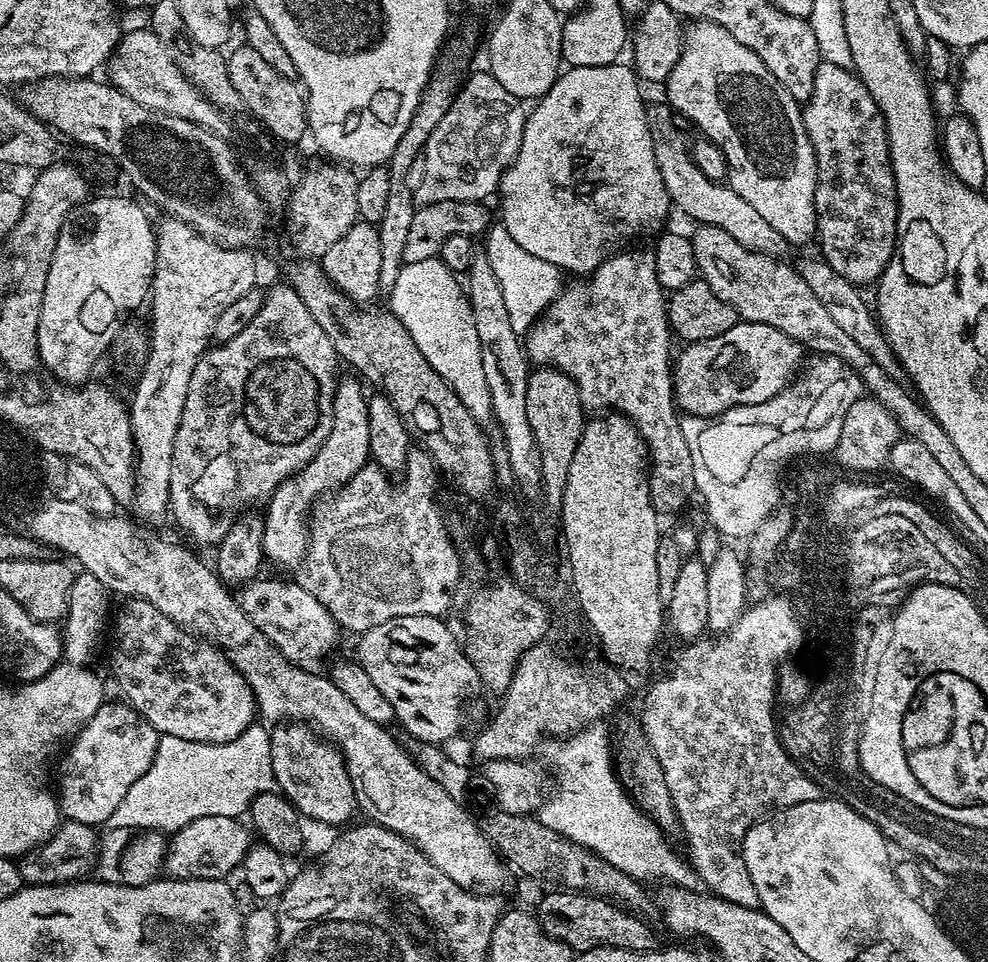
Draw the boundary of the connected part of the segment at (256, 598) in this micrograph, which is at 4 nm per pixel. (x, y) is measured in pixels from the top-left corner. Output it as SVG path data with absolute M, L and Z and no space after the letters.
M255 578L249 580L247 584L239 589L238 599L240 609L246 614L246 618L250 618L250 622L254 622L254 626L258 626L258 630L262 630L264 637L266 637L291 664L307 672L323 673L325 671L324 659L335 650L336 639L342 636L340 625L337 624L336 619L326 610L326 606L322 606L322 602L318 602L318 598L314 598L314 594L310 594L310 590L306 590L298 582L292 581L291 584L288 580L264 579L265 578Z

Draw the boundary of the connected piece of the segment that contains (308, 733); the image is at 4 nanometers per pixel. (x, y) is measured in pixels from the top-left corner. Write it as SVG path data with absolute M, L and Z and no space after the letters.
M303 722L277 723L270 735L270 762L276 787L282 795L301 817L308 819L309 816L320 824L347 825L353 819L352 812L357 811L356 795L339 748L321 738Z

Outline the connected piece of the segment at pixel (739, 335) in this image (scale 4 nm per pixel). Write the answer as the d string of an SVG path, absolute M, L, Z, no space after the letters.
M737 322L718 338L706 338L693 344L685 343L680 357L675 357L672 370L672 390L676 398L677 409L689 416L711 418L721 416L727 408L743 404L757 404L774 398L788 388L790 381L801 371L806 352L794 338L774 330L774 326Z

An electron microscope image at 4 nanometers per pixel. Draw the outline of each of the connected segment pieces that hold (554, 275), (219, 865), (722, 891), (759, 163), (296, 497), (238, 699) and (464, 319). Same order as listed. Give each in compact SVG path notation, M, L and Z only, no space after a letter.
M499 222L489 227L486 233L487 240L486 251L490 258L490 266L494 270L494 278L498 278L498 286L502 286L502 298L506 302L506 314L510 314L510 326L514 326L517 334L527 333L545 309L559 296L562 287L561 269L522 250L522 246L518 246L518 242L510 238L508 231Z
M235 816L194 818L194 822L171 833L168 850L164 853L163 871L178 880L223 880L231 877L231 872L243 865L250 847L249 829L244 829L240 823Z
M787 595L760 598L753 606L745 607L744 613L724 632L712 638L701 638L693 640L680 652L680 657L676 660L676 665L665 674L661 680L656 680L648 688L648 693L644 696L644 705L640 708L638 723L644 732L644 739L652 748L658 760L658 766L662 768L662 774L666 778L666 790L670 792L670 798L674 802L676 819L679 831L684 831L684 840L688 843L687 863L693 872L696 873L699 883L713 896L721 896L724 900L734 902L738 906L747 908L760 908L758 890L754 890L754 882L750 882L750 874L746 874L746 862L740 853L740 843L744 841L746 830L750 830L752 824L764 819L765 816L779 812L782 808L798 806L802 802L819 800L822 796L822 788L816 781L812 780L800 767L799 763L788 756L788 752L783 748L778 731L778 697L776 698L776 675L780 672L780 663L788 660L792 655L801 651L804 642L804 625L798 615L798 608Z
M692 20L684 29L682 54L674 70L670 70L667 88L666 103L673 113L684 115L690 123L697 124L720 147L728 163L728 187L742 194L742 198L746 198L746 202L750 202L750 206L758 210L758 215L766 218L766 222L770 222L789 245L811 245L816 234L814 146L810 146L806 134L801 105L788 93L786 86L766 70L766 62L762 62L750 46L742 46L730 30L709 20Z
M341 379L336 385L334 394L334 414L332 415L332 425L330 434L326 434L326 442L302 466L302 470L295 472L289 480L283 480L277 488L272 491L271 496L266 501L268 509L262 512L264 517L264 555L269 561L273 560L280 568L295 569L303 561L305 552L308 551L310 543L310 513L317 500L325 494L346 483L350 478L364 468L370 460L370 426L368 425L368 396L364 388L356 380Z
M128 598L123 603L120 613L114 616L116 645L112 648L112 672L128 695L127 703L166 736L207 744L225 744L241 736L257 719L256 698L223 651L211 643L197 642L191 631L182 630L181 625L166 618L162 610L146 600Z
M439 258L426 262L404 264L390 293L391 312L406 326L410 338L422 350L426 362L462 398L462 406L470 410L470 418L485 430L494 424L490 390L486 386L486 370L482 370L482 350L478 330L474 330L472 308L462 291L457 273L452 272Z

